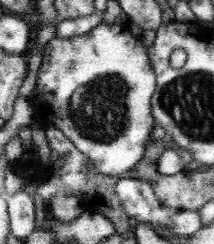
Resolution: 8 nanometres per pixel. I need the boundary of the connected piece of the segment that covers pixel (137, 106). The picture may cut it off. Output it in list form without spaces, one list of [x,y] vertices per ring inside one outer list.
[[[100,22],[84,35],[68,39],[55,36],[43,47],[41,62],[35,77],[35,87],[29,93],[34,123],[44,129],[52,124],[72,146],[89,161],[90,168],[104,176],[116,176],[129,171],[145,155],[152,129],[151,99],[156,89],[156,75],[148,65],[146,49],[140,39],[132,37],[124,23],[106,25]]]

